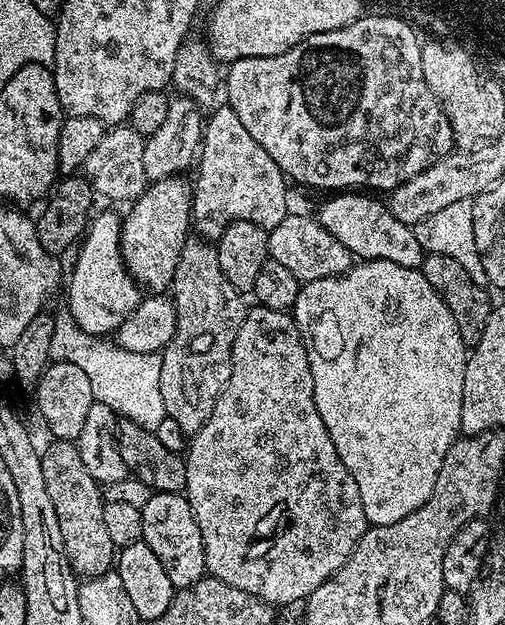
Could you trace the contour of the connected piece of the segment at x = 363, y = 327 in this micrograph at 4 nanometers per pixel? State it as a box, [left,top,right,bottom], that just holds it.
[291,259,467,527]

